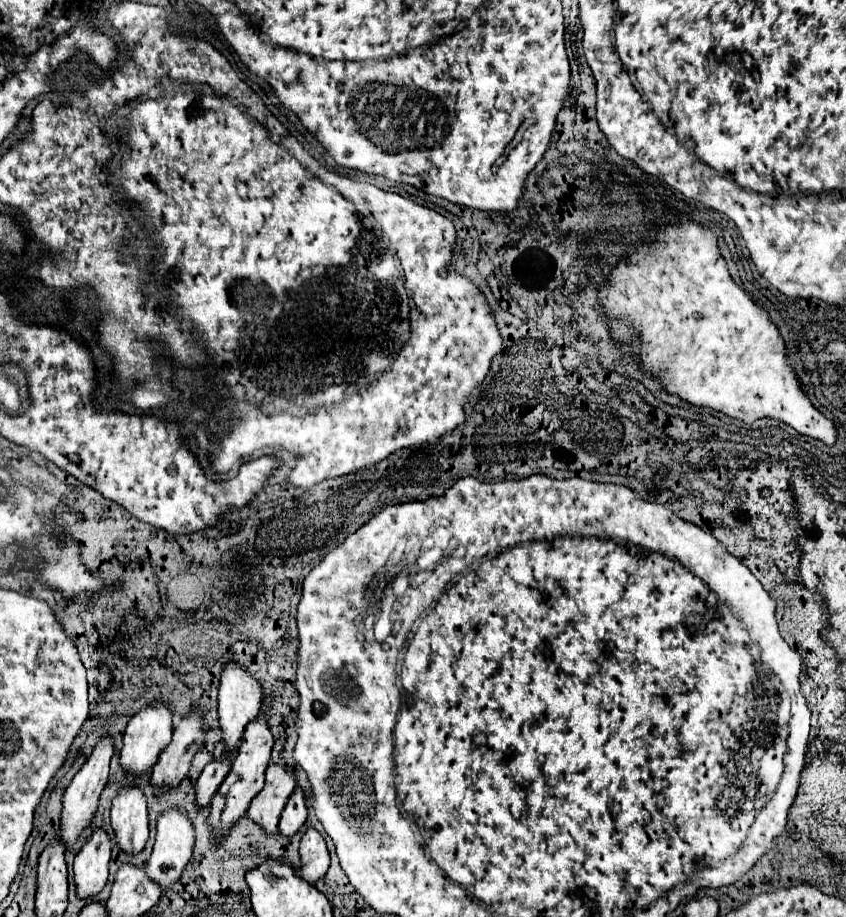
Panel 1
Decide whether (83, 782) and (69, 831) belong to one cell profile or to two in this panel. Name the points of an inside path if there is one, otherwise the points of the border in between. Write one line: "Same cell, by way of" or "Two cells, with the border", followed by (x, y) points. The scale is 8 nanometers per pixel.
Same cell, by way of (76, 808)

